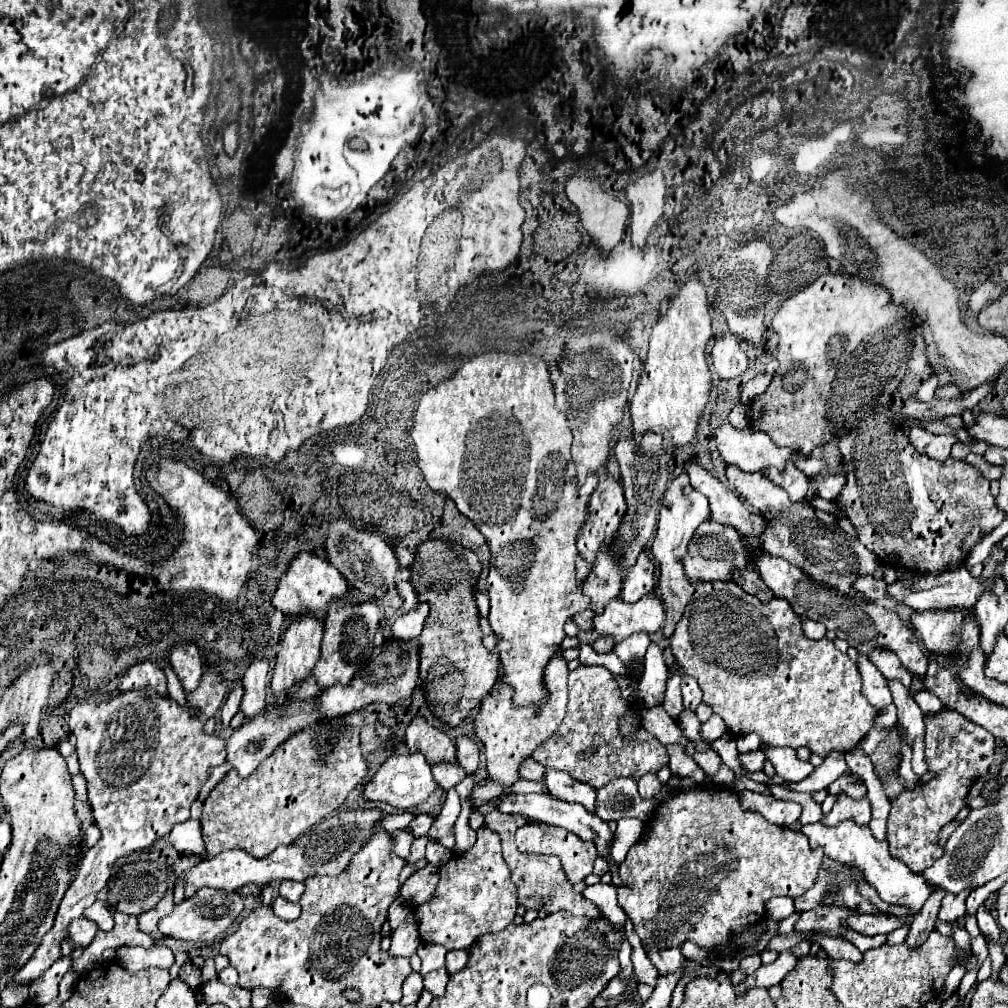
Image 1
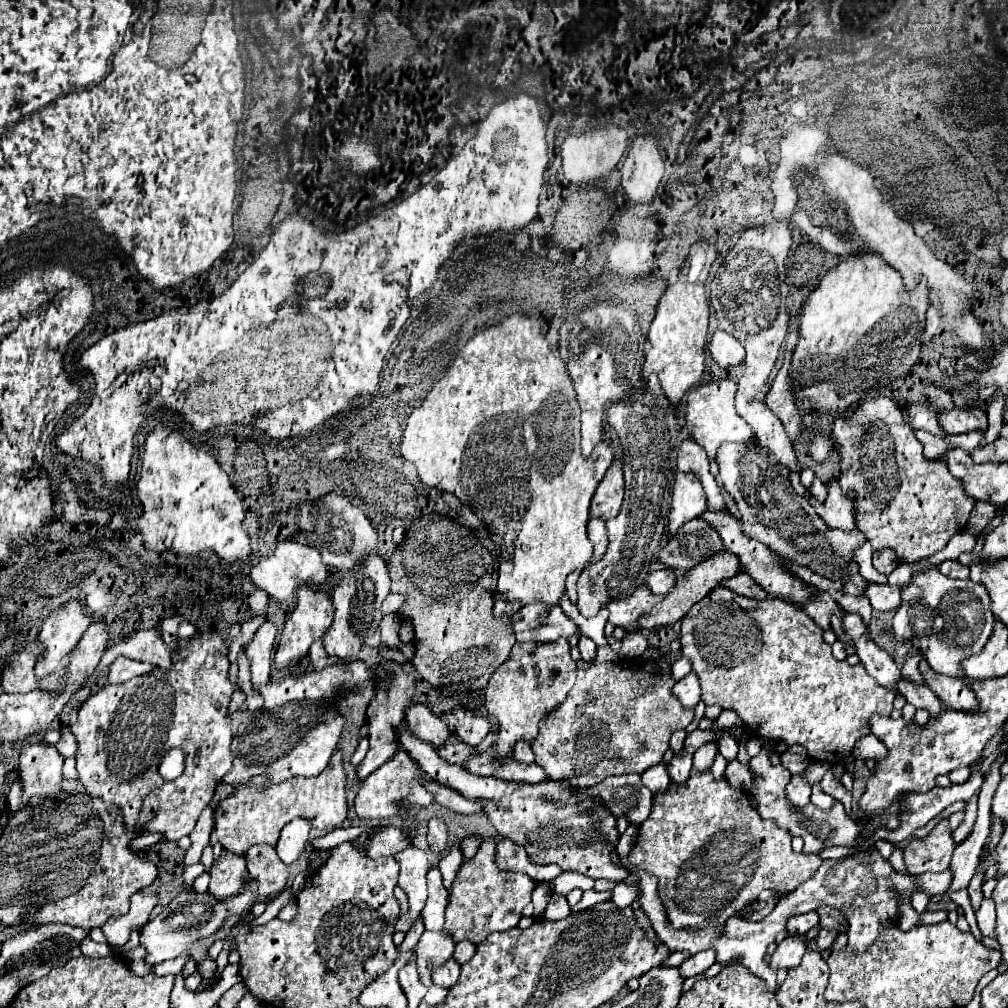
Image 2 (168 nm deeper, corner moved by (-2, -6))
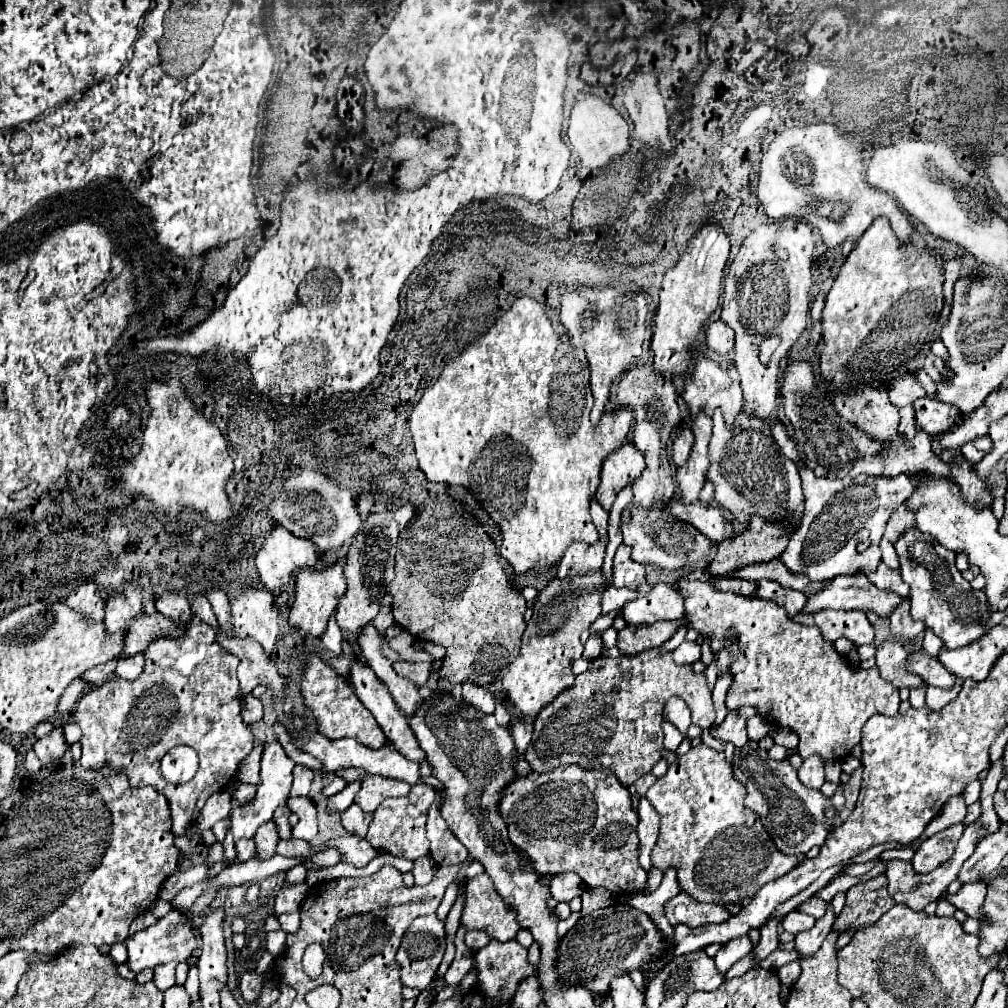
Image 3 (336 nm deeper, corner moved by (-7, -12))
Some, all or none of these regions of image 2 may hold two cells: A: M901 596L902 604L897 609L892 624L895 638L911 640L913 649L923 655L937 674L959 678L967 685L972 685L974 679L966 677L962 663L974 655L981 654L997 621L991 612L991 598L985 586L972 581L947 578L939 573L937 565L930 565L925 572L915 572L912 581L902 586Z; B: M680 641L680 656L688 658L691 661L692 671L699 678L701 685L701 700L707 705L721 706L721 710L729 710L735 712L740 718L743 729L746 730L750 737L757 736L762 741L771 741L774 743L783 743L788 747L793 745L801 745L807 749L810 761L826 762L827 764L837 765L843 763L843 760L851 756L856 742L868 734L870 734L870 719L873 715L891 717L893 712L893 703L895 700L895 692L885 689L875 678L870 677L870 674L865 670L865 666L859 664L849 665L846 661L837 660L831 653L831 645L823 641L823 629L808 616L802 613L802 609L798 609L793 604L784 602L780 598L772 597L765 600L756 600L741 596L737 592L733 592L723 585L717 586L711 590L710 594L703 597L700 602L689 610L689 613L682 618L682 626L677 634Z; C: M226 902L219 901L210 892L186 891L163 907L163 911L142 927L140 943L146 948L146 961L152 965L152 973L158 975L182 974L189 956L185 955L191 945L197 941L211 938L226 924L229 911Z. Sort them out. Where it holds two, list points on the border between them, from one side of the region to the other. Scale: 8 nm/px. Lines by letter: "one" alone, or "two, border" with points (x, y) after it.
A: one
B: one
C: two, border (184, 955), (156, 962), (152, 965)

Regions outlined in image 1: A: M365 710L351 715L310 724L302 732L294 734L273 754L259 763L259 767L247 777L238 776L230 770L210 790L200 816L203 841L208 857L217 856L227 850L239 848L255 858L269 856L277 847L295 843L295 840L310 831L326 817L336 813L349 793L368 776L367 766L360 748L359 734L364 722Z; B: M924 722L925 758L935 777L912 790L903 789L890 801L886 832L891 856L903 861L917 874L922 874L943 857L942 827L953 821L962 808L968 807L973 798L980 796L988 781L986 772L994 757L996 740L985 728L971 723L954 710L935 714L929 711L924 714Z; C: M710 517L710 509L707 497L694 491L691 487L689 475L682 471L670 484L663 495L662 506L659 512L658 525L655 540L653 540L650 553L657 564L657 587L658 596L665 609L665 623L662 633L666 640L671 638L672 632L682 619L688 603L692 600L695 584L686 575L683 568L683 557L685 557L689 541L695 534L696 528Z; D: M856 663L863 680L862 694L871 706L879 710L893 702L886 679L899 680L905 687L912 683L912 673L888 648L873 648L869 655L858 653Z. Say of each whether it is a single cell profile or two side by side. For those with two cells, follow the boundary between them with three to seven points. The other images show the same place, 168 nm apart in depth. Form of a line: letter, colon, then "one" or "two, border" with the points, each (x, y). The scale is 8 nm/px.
A: one
B: one
C: one
D: two, border (868, 655), (870, 661), (885, 679)

